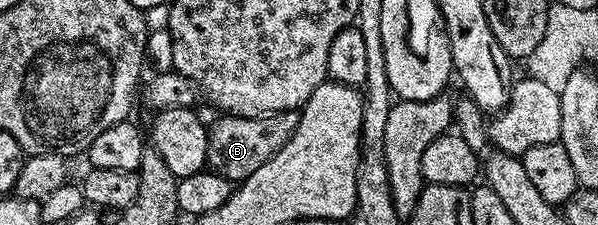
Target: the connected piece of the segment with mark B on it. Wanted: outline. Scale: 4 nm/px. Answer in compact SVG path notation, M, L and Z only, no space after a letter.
M274 112L268 116L218 115L214 124L208 125L207 164L215 174L234 182L246 180L263 162L267 162L291 138L297 125L298 113Z

